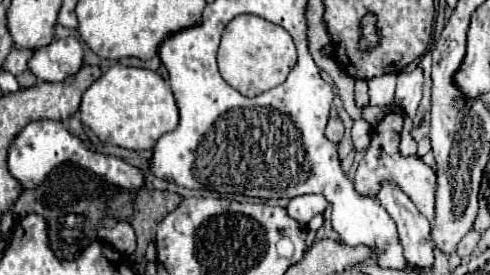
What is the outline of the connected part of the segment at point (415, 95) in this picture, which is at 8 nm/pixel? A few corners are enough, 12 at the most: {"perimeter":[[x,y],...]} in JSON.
{"perimeter":[[422,67],[398,75],[396,103],[414,119],[422,99]]}

